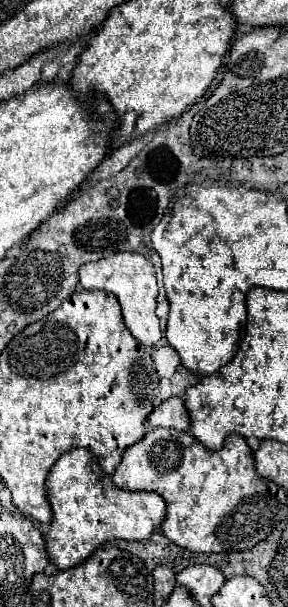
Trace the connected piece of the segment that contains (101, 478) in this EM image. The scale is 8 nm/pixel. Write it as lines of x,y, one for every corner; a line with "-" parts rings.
70,449
52,467
48,475
48,499
52,505
52,523
46,535
46,551
58,569
70,569
90,557
94,547
112,541
148,541
166,519
166,503
158,493
126,491
112,483
94,455
86,449

